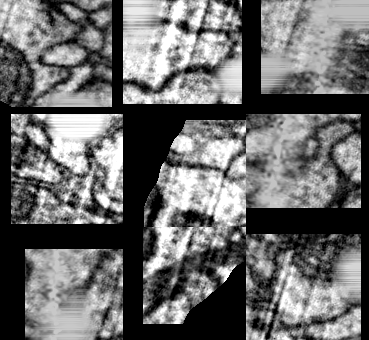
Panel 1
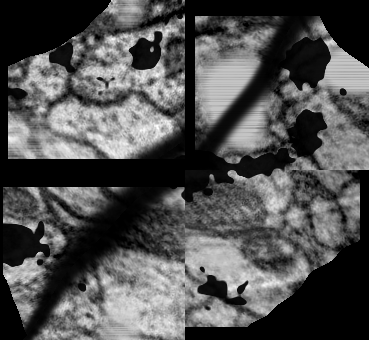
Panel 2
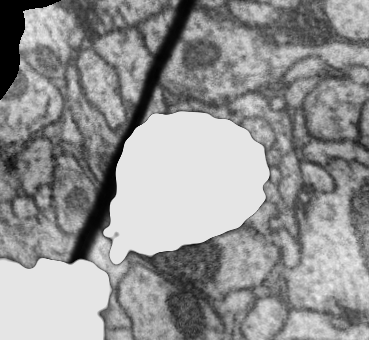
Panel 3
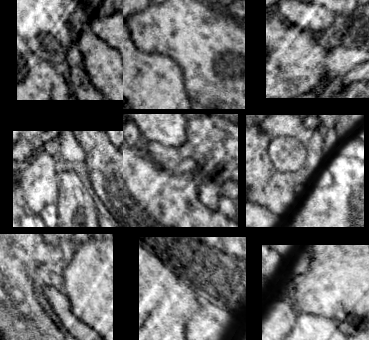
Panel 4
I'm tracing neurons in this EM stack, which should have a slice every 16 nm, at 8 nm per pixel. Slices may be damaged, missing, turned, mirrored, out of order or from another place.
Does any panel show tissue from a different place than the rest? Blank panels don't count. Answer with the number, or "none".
none

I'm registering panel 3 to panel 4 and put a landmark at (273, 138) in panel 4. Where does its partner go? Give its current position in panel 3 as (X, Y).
(243, 118)

